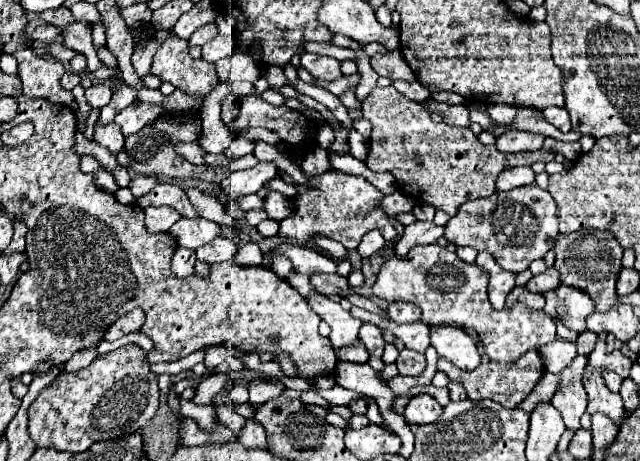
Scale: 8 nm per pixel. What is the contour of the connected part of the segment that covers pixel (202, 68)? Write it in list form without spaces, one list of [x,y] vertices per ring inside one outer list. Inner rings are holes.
[[[170,34],[158,48],[152,60],[152,74],[160,76],[162,82],[170,82],[190,96],[210,94],[216,84],[216,66],[190,58],[188,40]]]

